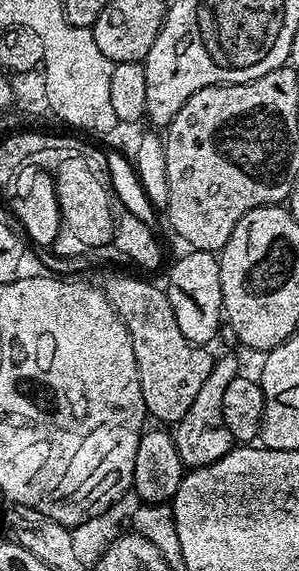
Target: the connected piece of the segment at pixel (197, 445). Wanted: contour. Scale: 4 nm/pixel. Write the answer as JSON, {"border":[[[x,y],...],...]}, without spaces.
{"border":[[[233,353],[223,354],[223,358],[215,361],[212,372],[208,372],[208,380],[204,380],[196,400],[192,400],[192,408],[188,408],[188,412],[184,412],[184,416],[173,427],[174,443],[180,452],[183,467],[208,466],[223,458],[236,445],[232,432],[228,432],[228,424],[224,424],[224,392],[228,392],[228,384],[239,377],[240,370]]]}

